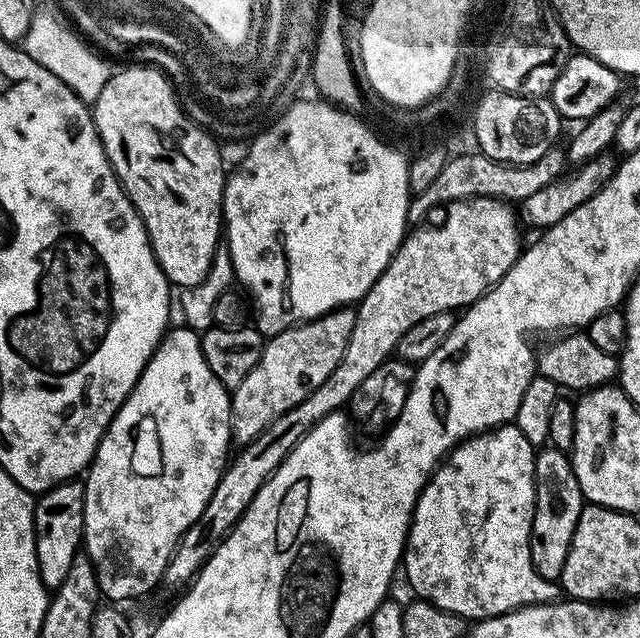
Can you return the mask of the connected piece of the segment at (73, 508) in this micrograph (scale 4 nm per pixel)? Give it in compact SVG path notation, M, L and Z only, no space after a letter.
M78 478L58 483L42 492L35 501L35 548L37 549L37 569L41 573L41 581L48 589L54 589L65 581L73 566L73 557L80 554L83 542L83 488L84 484Z

